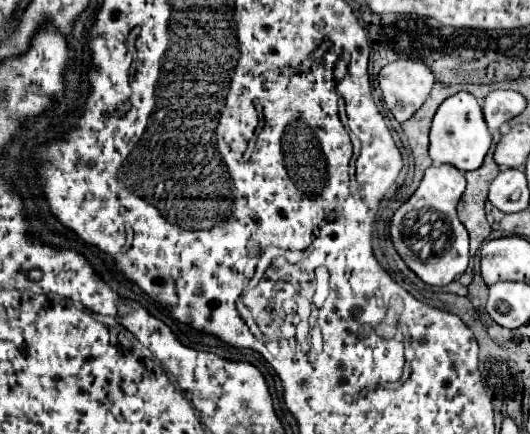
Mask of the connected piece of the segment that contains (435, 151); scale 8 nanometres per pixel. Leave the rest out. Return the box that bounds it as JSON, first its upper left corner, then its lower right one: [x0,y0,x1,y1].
[429,92,491,172]

